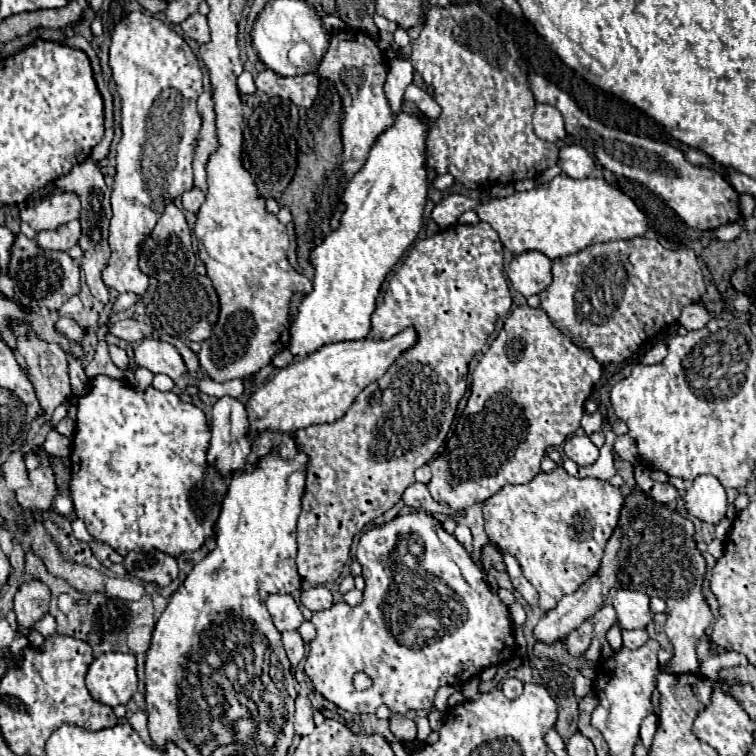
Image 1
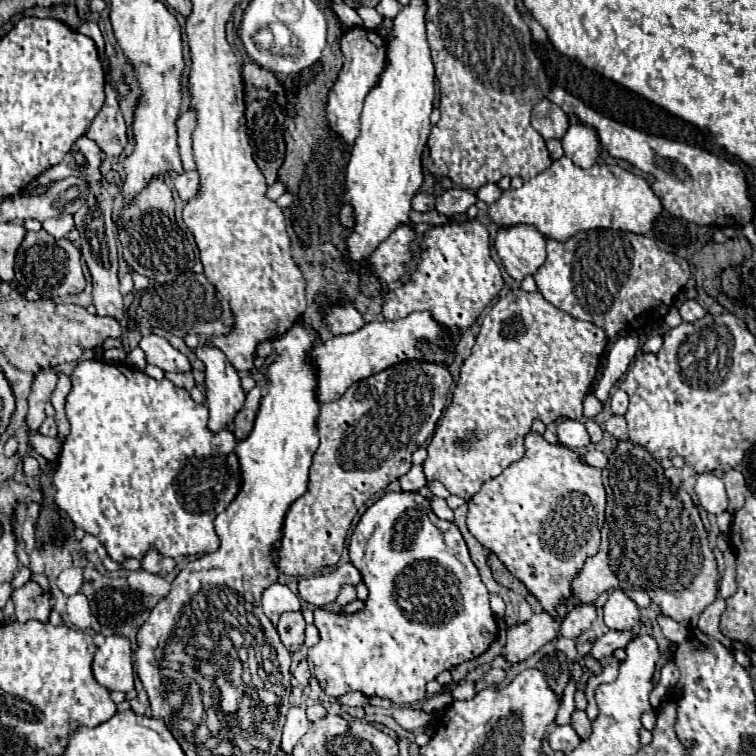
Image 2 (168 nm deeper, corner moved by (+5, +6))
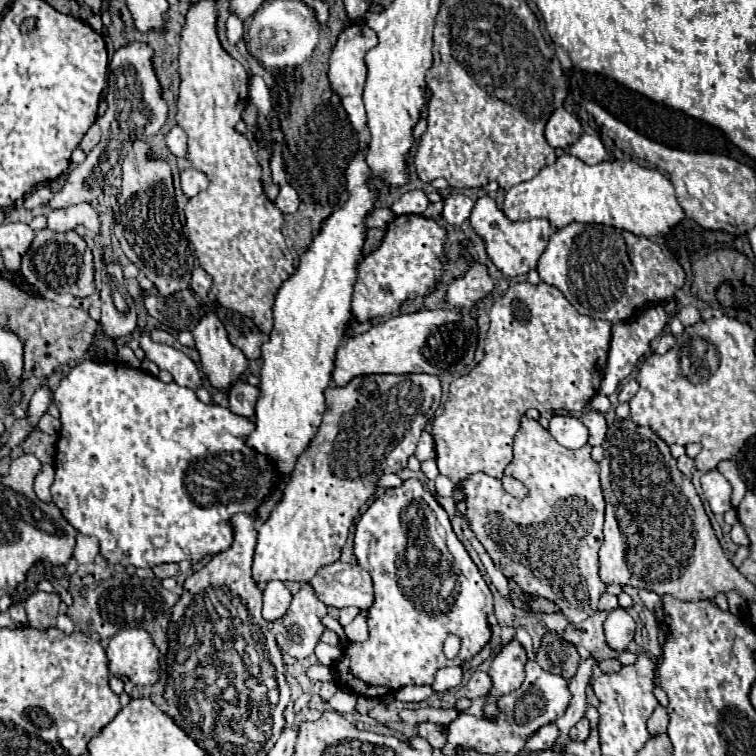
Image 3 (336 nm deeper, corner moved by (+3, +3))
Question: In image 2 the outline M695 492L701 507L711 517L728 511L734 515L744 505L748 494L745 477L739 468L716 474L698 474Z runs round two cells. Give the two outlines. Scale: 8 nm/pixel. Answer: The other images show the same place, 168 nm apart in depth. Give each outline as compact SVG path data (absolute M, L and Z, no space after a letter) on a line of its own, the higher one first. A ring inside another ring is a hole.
M739 468L729 469L721 472L720 475L723 479L728 497L727 511L734 515L734 513L737 512L737 510L740 510L744 505L748 494L745 477Z
M705 472L698 476L694 489L701 507L711 517L727 511L728 497L721 475Z

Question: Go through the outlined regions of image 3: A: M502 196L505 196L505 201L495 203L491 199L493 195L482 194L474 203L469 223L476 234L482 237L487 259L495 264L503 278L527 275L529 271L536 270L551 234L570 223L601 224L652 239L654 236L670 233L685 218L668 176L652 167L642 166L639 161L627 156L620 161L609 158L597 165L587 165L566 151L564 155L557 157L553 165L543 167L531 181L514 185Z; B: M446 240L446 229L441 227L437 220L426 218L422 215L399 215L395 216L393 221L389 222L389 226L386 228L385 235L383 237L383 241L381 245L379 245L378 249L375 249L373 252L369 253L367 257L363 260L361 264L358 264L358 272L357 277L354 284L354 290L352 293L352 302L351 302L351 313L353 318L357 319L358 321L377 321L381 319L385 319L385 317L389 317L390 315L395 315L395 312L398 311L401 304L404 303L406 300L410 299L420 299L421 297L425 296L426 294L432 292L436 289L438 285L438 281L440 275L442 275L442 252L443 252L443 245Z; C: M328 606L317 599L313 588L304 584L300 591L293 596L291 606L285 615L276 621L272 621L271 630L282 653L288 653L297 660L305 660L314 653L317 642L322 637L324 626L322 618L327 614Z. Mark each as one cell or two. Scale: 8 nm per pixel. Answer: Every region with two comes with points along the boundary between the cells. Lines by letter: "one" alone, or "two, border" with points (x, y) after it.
A: two, border (500, 203), (499, 207), (502, 212), (513, 221), (544, 218), (554, 229)
B: one
C: one

